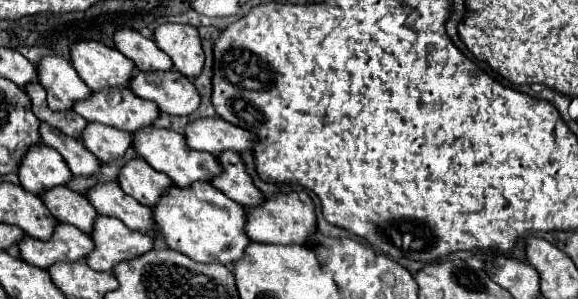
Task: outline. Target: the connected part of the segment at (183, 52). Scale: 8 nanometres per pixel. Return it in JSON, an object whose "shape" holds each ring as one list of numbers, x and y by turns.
{"shape":[[161,25,157,27,153,41,173,59,179,73,189,79,197,79,205,67,205,53,197,27,193,25]]}

